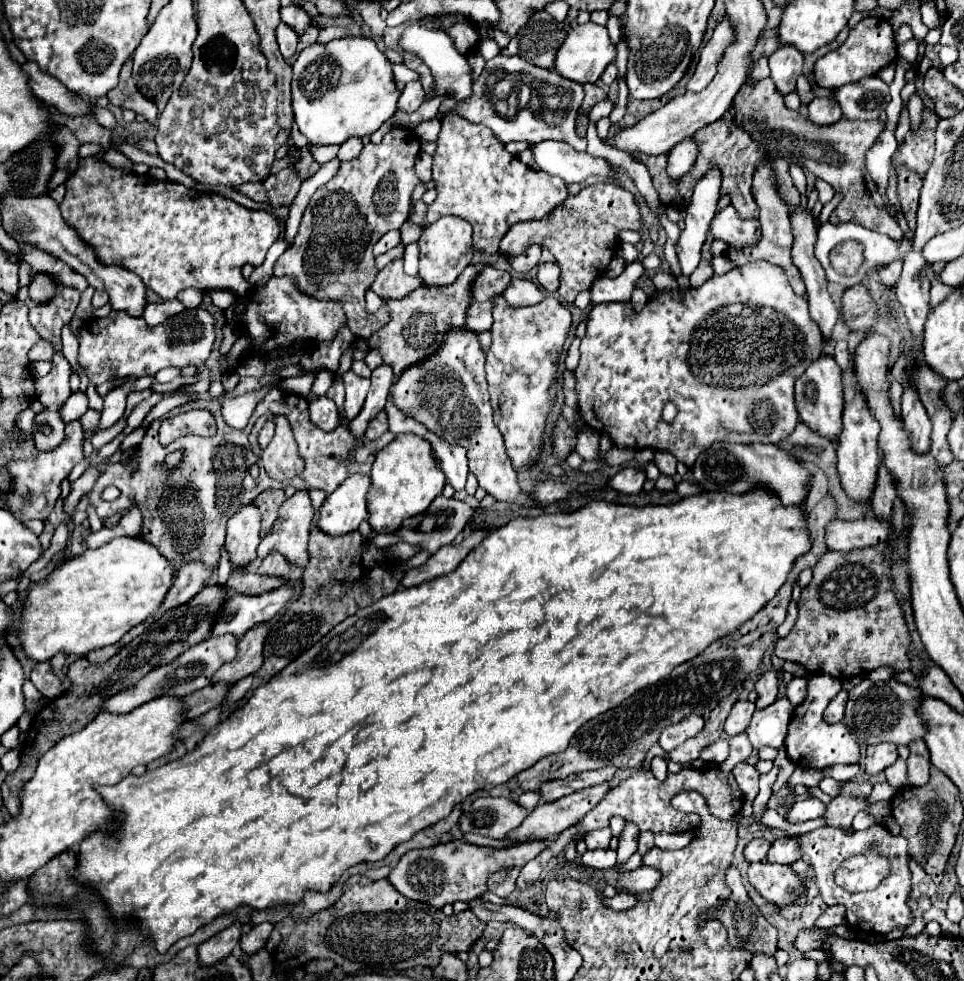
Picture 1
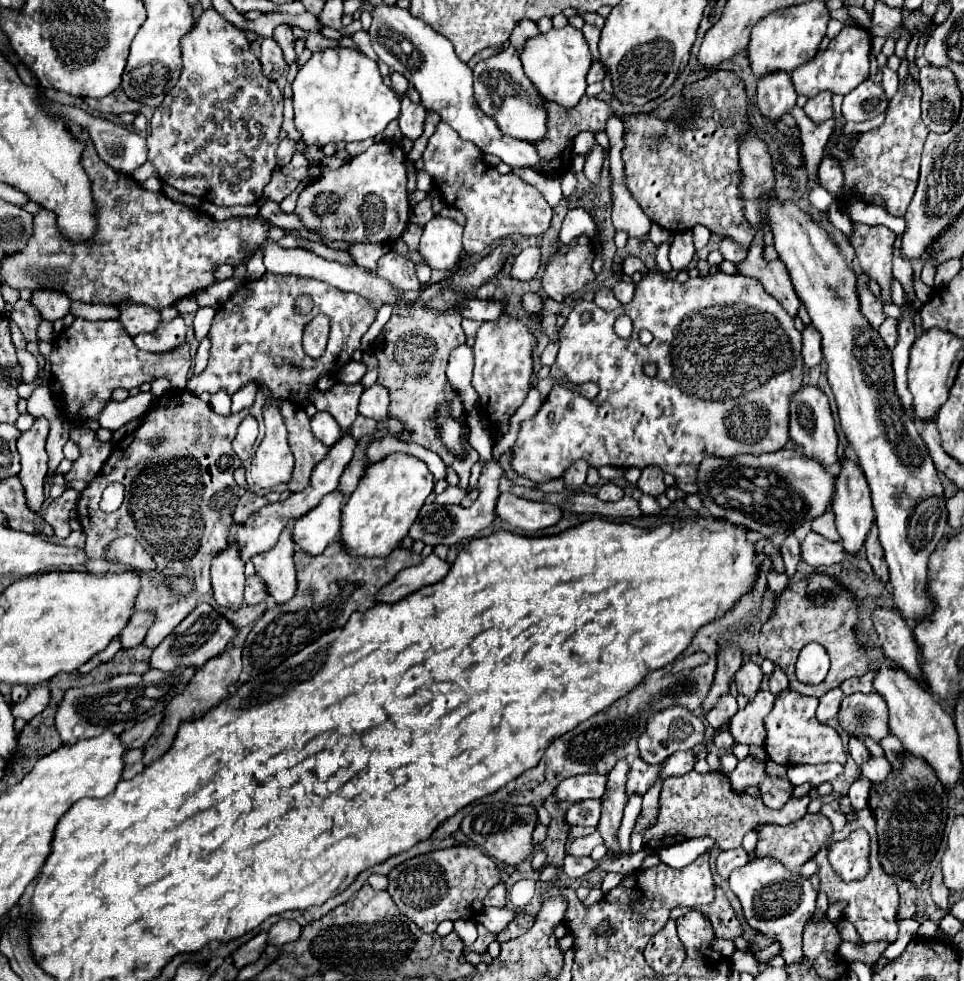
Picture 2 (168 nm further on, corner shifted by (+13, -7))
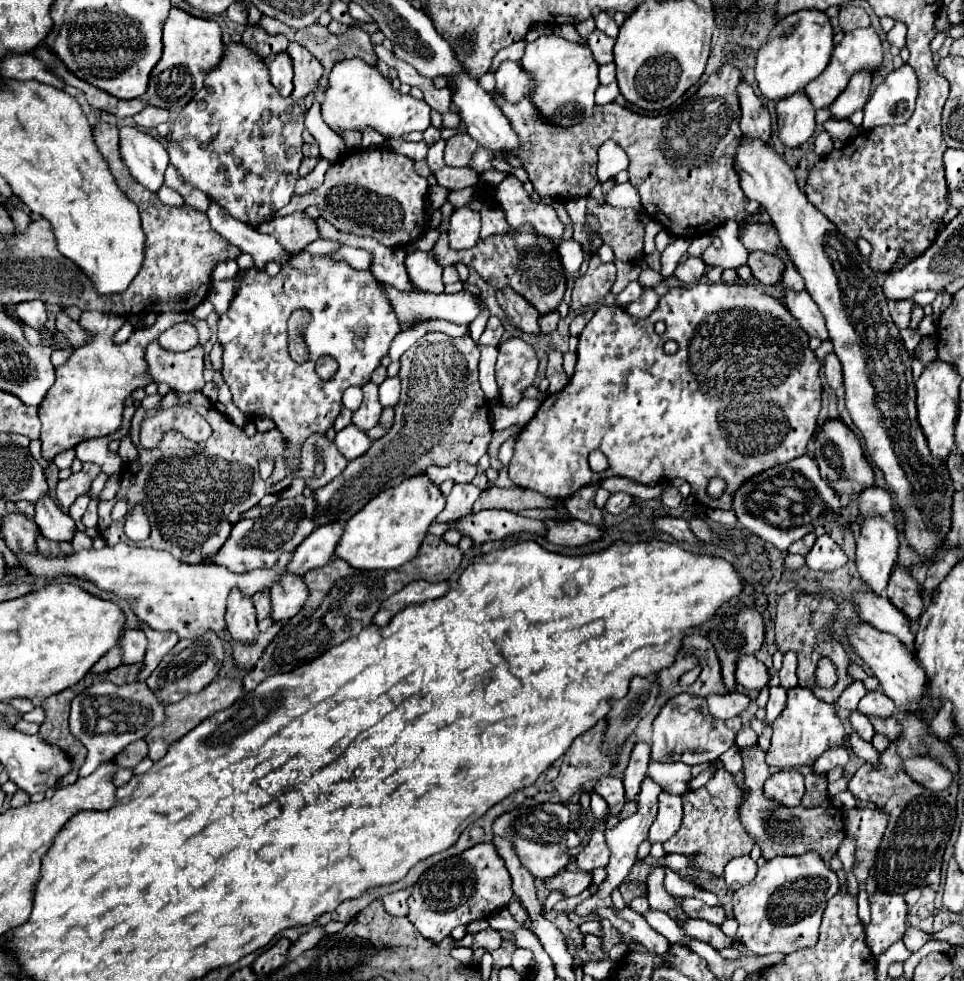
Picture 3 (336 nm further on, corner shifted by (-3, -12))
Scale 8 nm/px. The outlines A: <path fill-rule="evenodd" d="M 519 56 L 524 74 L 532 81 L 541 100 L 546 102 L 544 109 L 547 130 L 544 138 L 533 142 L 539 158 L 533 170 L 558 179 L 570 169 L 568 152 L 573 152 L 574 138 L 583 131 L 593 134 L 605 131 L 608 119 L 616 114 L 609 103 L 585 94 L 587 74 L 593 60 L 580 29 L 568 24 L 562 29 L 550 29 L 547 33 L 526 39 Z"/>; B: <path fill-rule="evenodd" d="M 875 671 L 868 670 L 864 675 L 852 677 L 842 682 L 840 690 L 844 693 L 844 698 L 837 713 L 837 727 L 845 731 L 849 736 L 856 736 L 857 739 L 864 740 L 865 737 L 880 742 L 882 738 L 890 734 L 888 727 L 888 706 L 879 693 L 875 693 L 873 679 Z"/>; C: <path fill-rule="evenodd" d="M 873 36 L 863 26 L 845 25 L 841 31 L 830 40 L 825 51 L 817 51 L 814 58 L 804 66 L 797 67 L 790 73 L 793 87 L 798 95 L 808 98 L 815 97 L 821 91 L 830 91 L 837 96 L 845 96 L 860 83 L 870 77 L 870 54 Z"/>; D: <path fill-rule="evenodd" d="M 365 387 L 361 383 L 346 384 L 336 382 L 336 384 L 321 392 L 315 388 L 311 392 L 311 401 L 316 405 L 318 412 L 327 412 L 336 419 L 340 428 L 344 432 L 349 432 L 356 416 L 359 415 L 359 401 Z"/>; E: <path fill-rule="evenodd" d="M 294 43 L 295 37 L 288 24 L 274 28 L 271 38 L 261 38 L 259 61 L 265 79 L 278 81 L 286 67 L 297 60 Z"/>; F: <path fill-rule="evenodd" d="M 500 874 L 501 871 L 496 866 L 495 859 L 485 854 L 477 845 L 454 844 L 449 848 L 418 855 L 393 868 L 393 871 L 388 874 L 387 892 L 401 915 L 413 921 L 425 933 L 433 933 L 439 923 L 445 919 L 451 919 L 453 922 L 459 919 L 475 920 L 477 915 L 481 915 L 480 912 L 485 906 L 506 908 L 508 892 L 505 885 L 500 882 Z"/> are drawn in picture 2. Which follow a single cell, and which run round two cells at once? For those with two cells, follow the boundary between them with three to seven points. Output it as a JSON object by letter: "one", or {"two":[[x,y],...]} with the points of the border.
{"A":{"two":[[585,94],[569,108],[559,106],[553,101],[546,103]]},"B":{"two":[[874,692],[856,691],[845,696]]},"C":"one","D":"one","E":{"two":[[271,37],[282,52],[284,62],[287,65]]},"F":{"two":[[501,882],[497,883],[485,895],[483,898],[485,905]]}}

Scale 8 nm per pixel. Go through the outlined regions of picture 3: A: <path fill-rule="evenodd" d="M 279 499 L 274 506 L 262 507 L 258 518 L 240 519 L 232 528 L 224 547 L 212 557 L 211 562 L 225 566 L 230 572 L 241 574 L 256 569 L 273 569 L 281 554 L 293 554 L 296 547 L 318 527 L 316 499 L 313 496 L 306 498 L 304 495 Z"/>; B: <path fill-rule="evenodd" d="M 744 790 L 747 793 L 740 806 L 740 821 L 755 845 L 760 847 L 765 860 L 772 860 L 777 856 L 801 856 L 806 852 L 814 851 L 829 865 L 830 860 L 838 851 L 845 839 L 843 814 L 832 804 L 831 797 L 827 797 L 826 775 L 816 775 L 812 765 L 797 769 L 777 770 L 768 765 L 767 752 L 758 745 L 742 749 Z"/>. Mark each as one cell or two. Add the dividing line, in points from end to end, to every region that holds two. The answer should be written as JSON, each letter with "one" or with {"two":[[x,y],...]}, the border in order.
{"A":"one","B":{"two":[[778,770],[762,784],[762,793],[784,807],[800,803],[803,790],[800,770]]}}

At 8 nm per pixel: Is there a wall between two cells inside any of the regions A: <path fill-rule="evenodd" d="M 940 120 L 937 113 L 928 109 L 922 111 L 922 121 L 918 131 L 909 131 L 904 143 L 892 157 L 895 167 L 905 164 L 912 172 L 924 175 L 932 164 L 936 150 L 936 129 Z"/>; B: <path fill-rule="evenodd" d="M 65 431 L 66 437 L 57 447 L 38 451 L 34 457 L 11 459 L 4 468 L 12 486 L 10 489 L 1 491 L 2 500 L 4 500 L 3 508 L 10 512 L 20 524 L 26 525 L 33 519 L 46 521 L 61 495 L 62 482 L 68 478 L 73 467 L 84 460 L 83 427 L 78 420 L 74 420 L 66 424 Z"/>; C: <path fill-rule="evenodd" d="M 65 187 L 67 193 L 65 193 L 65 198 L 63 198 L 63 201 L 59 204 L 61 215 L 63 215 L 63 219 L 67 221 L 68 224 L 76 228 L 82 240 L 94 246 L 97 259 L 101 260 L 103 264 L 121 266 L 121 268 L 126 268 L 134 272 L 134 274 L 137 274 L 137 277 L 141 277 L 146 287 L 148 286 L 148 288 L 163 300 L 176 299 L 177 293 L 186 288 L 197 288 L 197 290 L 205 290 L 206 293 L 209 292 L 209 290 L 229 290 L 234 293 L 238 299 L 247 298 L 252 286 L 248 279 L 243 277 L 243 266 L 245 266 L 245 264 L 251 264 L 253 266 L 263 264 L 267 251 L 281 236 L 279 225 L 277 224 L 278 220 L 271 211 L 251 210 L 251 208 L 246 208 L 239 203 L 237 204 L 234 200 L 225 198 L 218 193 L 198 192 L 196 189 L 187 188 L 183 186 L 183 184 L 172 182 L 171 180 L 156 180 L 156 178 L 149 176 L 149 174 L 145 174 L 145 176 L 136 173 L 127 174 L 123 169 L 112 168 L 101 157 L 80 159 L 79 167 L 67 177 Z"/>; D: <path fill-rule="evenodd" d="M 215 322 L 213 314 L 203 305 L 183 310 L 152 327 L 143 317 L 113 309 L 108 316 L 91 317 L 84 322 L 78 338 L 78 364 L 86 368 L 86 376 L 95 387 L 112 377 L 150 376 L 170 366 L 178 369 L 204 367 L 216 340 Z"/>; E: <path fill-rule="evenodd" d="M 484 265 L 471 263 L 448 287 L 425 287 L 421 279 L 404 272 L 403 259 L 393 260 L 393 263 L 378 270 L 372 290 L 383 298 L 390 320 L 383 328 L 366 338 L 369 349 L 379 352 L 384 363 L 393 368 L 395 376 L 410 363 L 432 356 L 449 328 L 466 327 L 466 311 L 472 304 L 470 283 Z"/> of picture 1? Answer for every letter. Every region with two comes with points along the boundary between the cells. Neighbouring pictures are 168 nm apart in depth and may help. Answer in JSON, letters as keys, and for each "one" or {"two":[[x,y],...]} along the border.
{"A":"one","B":"one","C":"one","D":"one","E":{"two":[[421,284],[403,297],[388,298],[384,301]]}}

